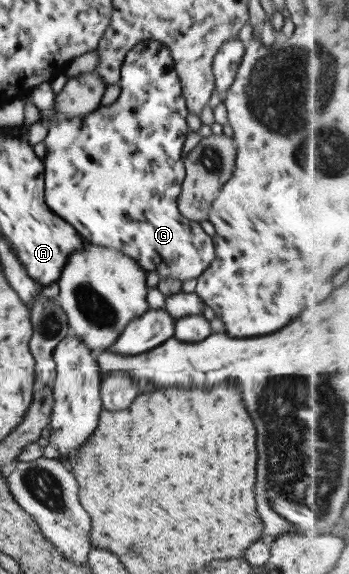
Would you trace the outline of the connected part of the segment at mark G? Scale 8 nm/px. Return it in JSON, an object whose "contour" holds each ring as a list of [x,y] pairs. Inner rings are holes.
{"contour":[[[148,40],[136,44],[136,47],[125,55],[119,74],[120,95],[114,100],[113,104],[109,106],[100,105],[93,112],[82,116],[70,117],[69,119],[52,119],[50,121],[46,136],[41,141],[46,149],[46,156],[42,159],[44,202],[50,212],[70,224],[84,241],[122,251],[124,255],[134,259],[144,271],[155,271],[159,279],[173,278],[183,281],[196,278],[214,259],[214,246],[212,246],[211,236],[204,233],[198,223],[184,218],[177,209],[177,196],[185,176],[183,159],[180,153],[182,153],[182,145],[188,130],[186,127],[187,109],[181,94],[179,79],[173,70],[173,61],[169,51],[160,42]]]}

